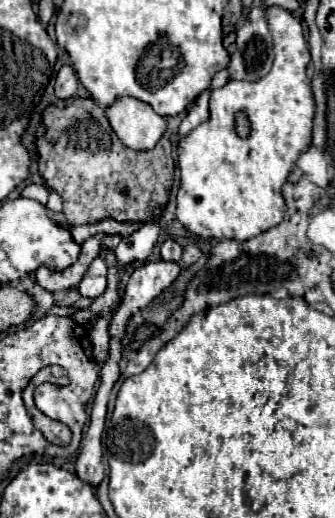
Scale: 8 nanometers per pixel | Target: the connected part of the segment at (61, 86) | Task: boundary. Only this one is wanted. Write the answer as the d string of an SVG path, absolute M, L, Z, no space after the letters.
M64 65L56 77L56 97L58 99L72 99L78 89L78 77L72 67Z

